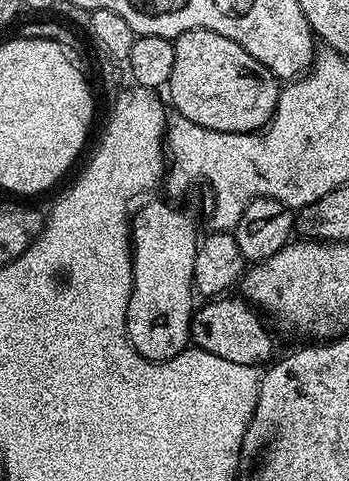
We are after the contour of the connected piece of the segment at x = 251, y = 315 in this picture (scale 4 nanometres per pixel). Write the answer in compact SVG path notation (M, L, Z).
M219 296L203 301L195 309L190 321L191 343L199 350L212 352L212 356L232 360L232 364L261 367L262 362L269 363L275 354L274 338L270 335L271 327L268 325L267 319L245 298L241 296L230 297L234 296Z

